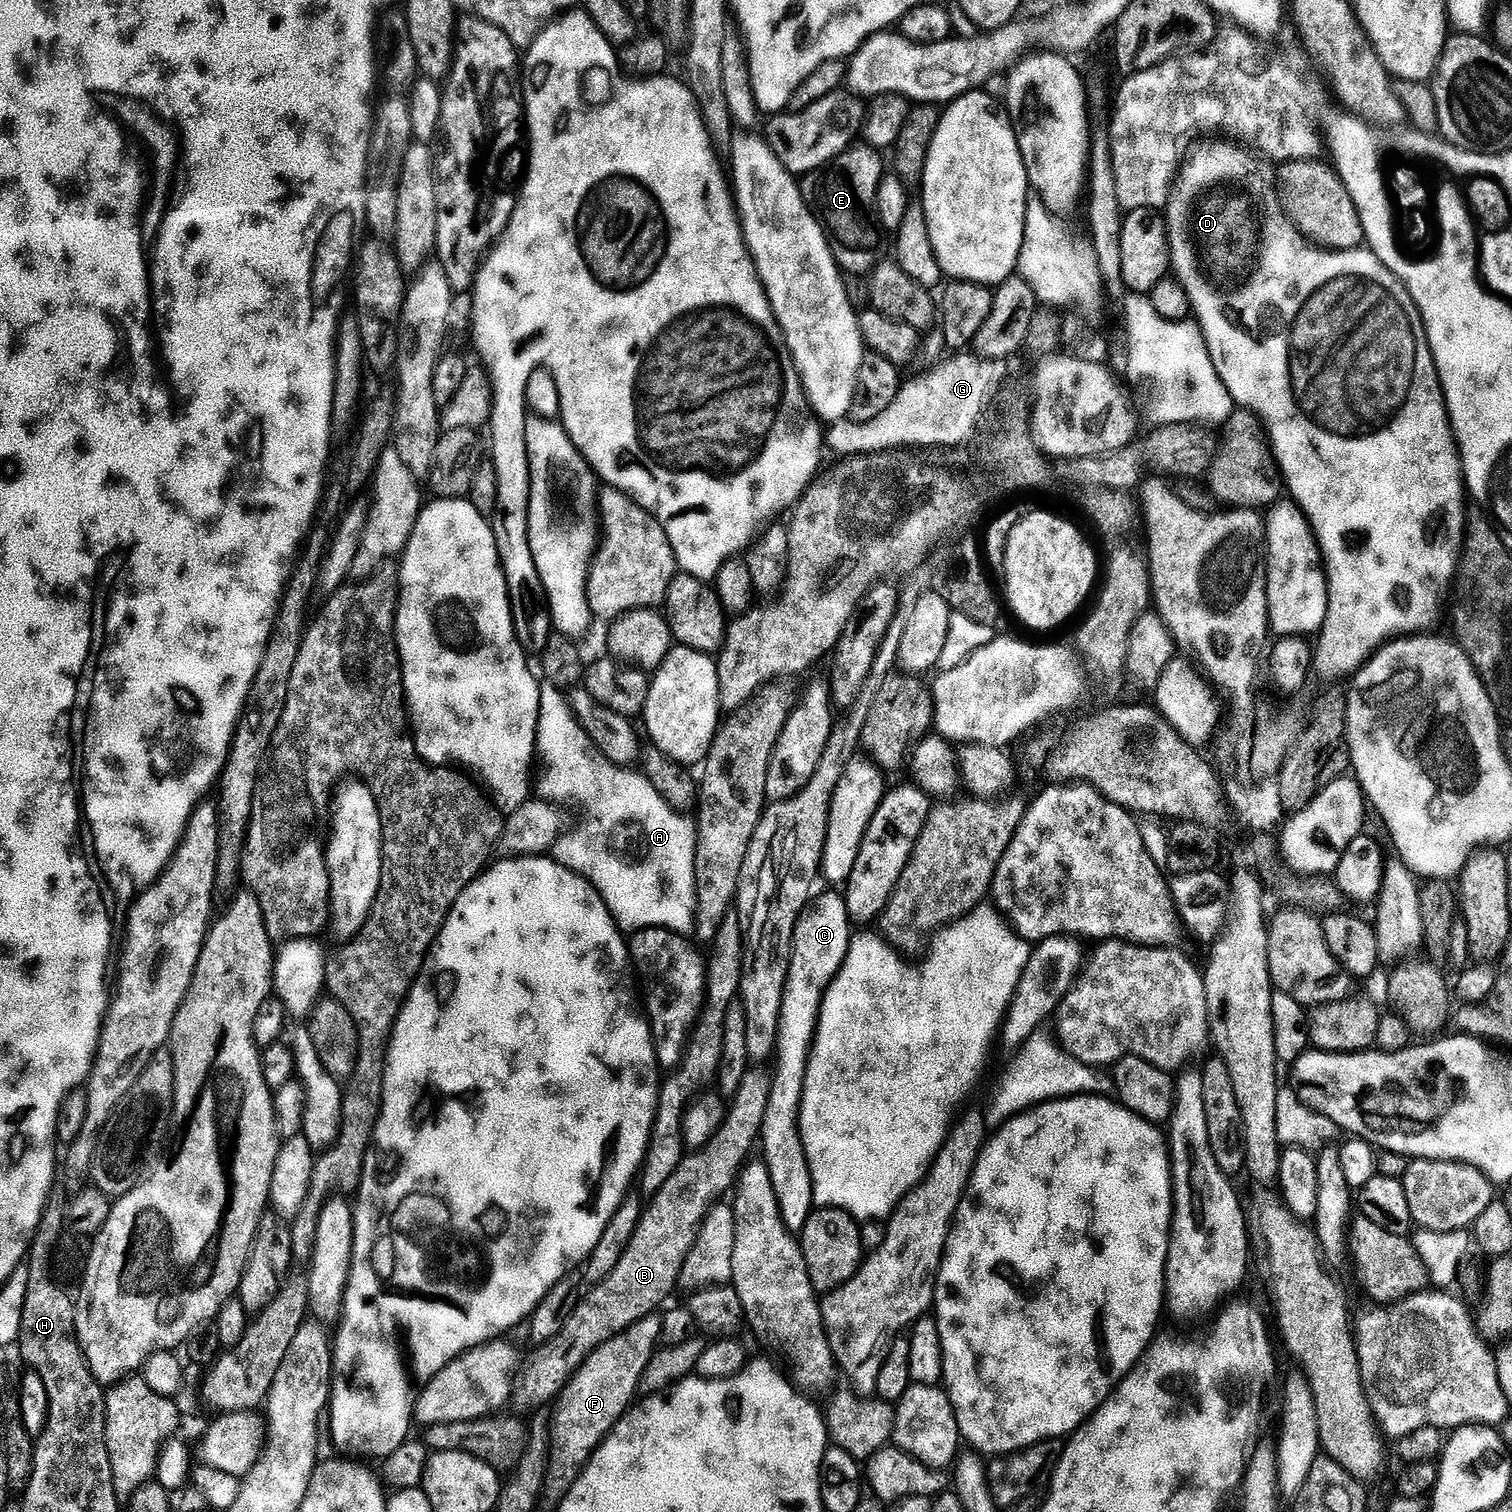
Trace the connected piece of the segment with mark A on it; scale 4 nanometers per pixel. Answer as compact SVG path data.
M549 686L541 687L540 690L536 750L539 767L540 764L544 767L540 781L537 779L534 784L539 799L555 806L569 804L572 808L588 812L573 832L565 831L552 845L550 852L554 859L596 887L621 929L669 928L672 932L691 933L696 927L695 823L668 805L643 771L611 764L596 749L594 741L576 719L569 697L563 691Z

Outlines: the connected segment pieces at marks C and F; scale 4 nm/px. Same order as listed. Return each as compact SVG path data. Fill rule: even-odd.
M836 890L828 891L832 892L820 896L818 894L800 913L793 932L787 980L783 988L777 1026L775 1053L778 1062L759 1139L764 1154L762 1162L770 1172L779 1212L782 1214L784 1225L793 1234L798 1234L804 1228L806 1218L816 1204L813 1198L812 1175L800 1132L800 1106L804 1092L805 1070L811 1055L811 1047L815 1043L824 993L840 972L845 956L849 952L852 937L852 923L847 912L845 895Z
M658 1315L655 1320L648 1317L641 1320L644 1324L634 1322L636 1328L630 1326L622 1334L618 1334L620 1340L610 1338L591 1352L584 1361L583 1374L577 1375L570 1387L561 1392L563 1399L559 1416L565 1421L572 1420L572 1424L561 1422L558 1429L553 1429L553 1433L560 1436L556 1439L558 1446L554 1450L554 1460L546 1464L544 1485L540 1491L543 1505L545 1503L552 1508L559 1505L597 1446L608 1437L613 1426L633 1403L632 1395L637 1395L642 1374L661 1341L661 1317ZM592 1376L600 1376L600 1380L592 1380Z

